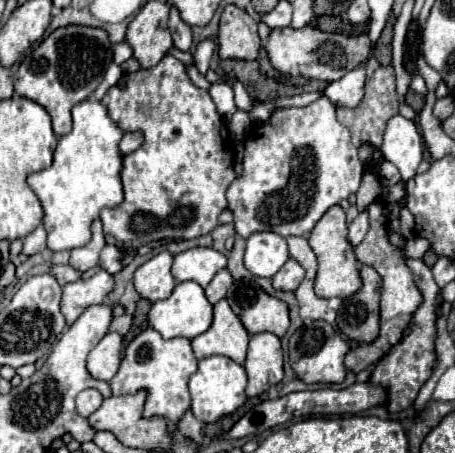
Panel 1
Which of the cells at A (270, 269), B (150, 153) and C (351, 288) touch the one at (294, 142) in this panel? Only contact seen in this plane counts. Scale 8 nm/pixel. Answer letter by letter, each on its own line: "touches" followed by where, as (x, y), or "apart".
A: touches (269, 231)
B: touches (225, 192)
C: touches (321, 217)

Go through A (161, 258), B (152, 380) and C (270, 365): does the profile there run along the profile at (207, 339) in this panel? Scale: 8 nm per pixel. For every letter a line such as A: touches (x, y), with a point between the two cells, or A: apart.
A: apart
B: touches (193, 351)
C: touches (246, 349)

